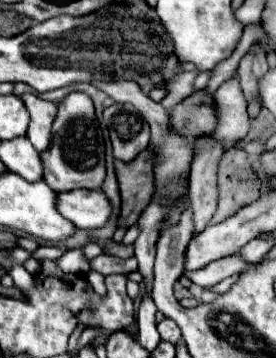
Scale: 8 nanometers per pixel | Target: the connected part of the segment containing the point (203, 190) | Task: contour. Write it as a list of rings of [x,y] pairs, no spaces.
[[[200,137],[196,141],[196,159],[190,171],[190,201],[194,213],[194,235],[202,233],[216,211],[218,205],[218,181],[216,169],[222,157],[220,145],[212,143],[210,137]]]

